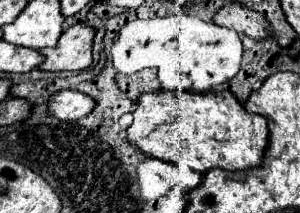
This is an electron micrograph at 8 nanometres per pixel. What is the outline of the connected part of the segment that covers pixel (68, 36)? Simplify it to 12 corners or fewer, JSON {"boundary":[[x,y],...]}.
{"boundary":[[72,25],[40,51],[42,71],[90,67],[94,27]]}

